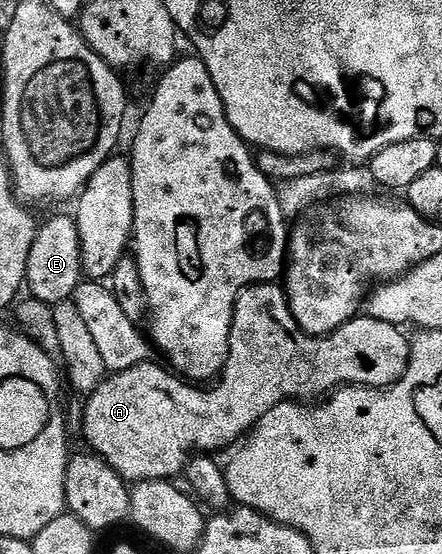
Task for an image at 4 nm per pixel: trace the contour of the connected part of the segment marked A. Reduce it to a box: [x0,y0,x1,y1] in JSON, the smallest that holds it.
[83,283,411,483]

